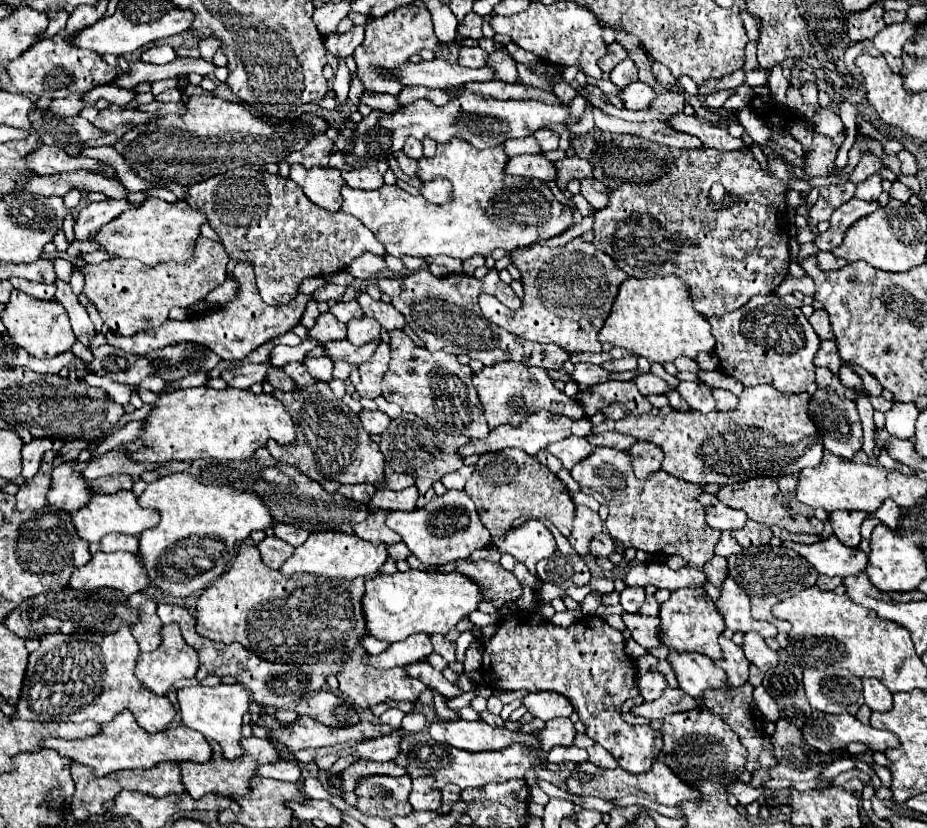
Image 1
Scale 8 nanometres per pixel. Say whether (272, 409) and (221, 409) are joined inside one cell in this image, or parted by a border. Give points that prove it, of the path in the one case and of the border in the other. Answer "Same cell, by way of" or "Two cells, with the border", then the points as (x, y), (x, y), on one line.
Same cell, by way of (246, 415)

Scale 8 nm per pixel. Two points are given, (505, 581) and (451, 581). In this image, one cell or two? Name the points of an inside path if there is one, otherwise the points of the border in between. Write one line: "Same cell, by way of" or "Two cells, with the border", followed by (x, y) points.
Two cells, with the border (438, 570), (443, 573), (459, 572), (465, 574), (467, 577), (470, 577), (471, 581), (477, 582), (483, 588), (485, 601)

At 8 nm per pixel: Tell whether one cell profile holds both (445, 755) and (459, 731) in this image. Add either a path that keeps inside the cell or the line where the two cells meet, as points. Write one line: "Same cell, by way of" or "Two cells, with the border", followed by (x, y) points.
Two cells, with the border (427, 729), (435, 741), (470, 752), (504, 750), (504, 748), (515, 743), (529, 748)

